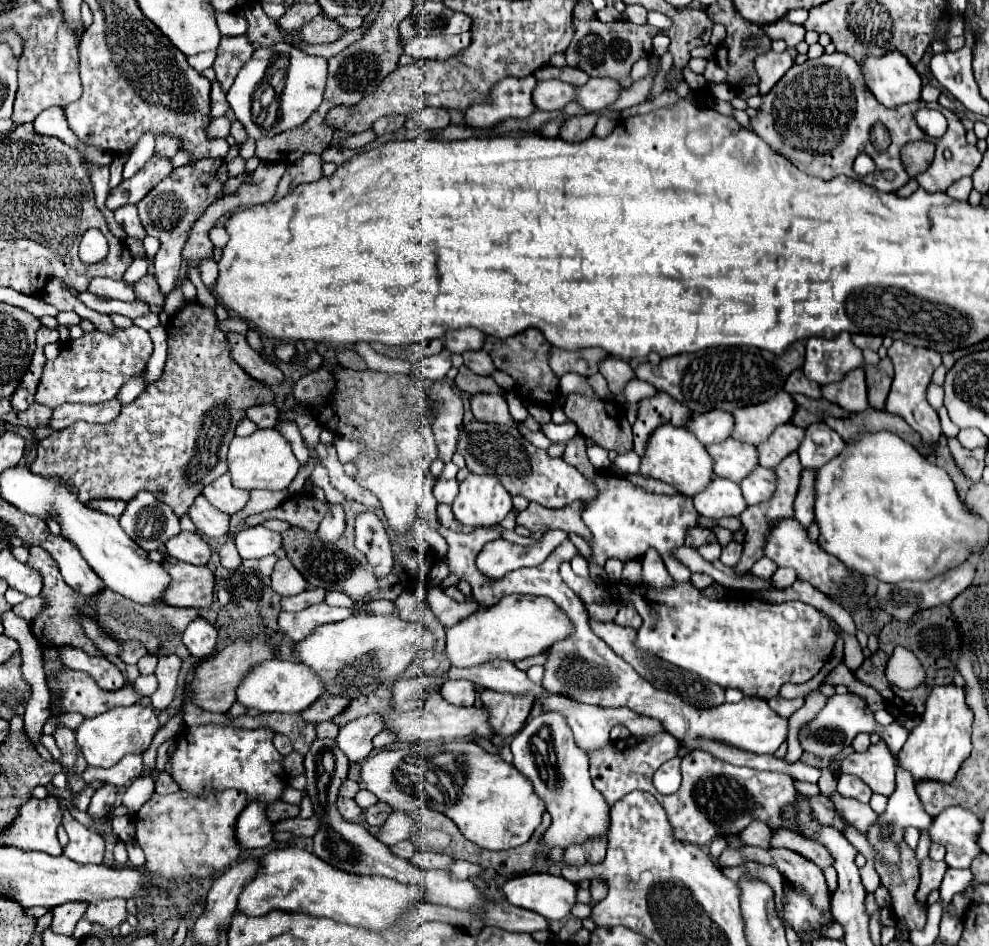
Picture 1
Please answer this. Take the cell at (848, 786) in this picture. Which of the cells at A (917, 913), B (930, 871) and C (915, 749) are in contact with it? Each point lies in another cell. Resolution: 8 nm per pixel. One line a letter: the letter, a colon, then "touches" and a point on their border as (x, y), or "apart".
A: apart
B: apart
C: apart

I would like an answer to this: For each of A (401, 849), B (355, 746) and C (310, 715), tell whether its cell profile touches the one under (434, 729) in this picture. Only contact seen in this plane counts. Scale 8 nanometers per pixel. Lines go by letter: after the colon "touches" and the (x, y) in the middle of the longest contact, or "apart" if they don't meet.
A: apart
B: touches (366, 715)
C: touches (340, 711)

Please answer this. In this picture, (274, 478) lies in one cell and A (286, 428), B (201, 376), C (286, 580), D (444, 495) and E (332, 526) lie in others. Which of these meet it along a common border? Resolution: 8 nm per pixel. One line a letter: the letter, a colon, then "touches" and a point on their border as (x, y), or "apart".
A: touches (290, 445)
B: touches (227, 452)
C: apart
D: apart
E: apart

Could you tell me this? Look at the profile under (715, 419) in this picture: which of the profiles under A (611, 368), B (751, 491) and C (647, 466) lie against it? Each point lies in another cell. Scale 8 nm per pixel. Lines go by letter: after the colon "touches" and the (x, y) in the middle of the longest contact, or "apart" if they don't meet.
A: apart
B: apart
C: touches (695, 436)

